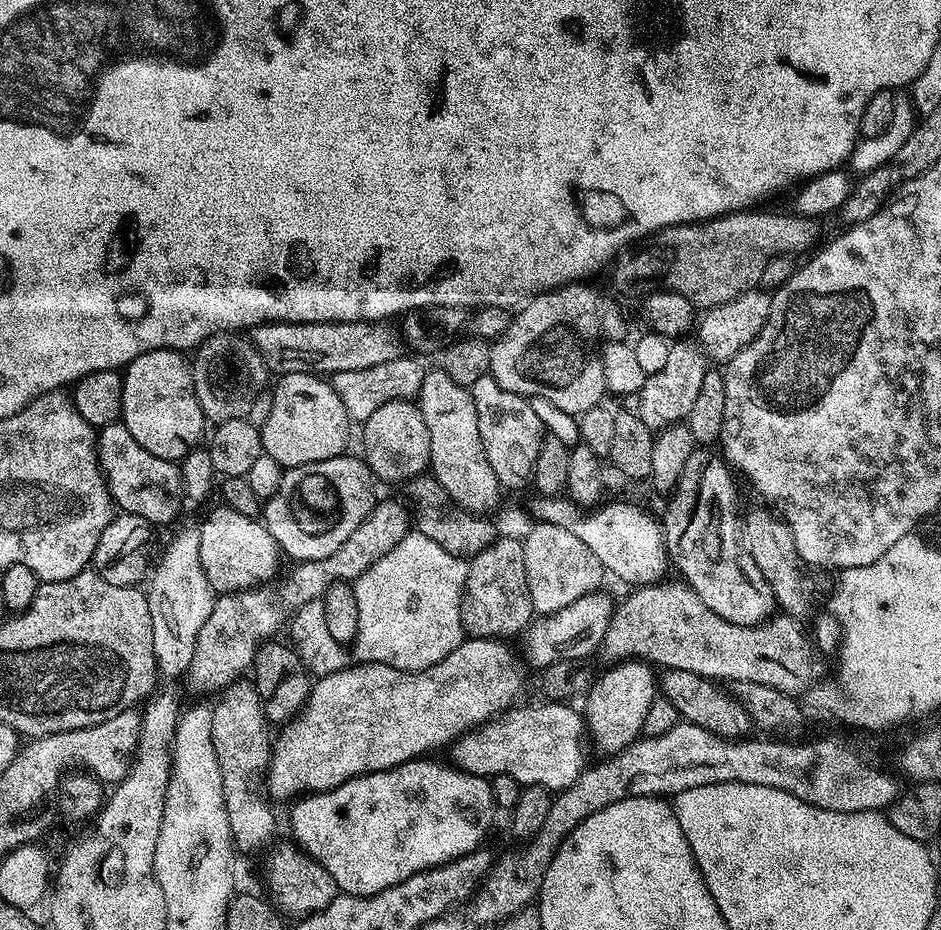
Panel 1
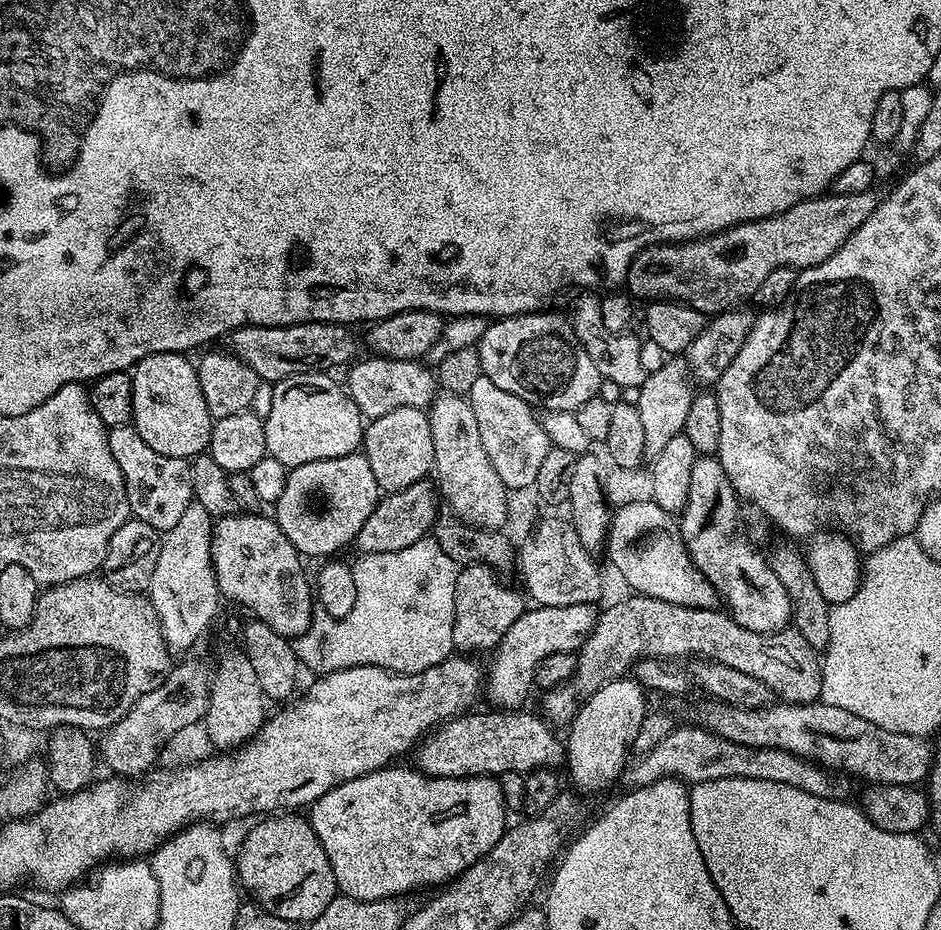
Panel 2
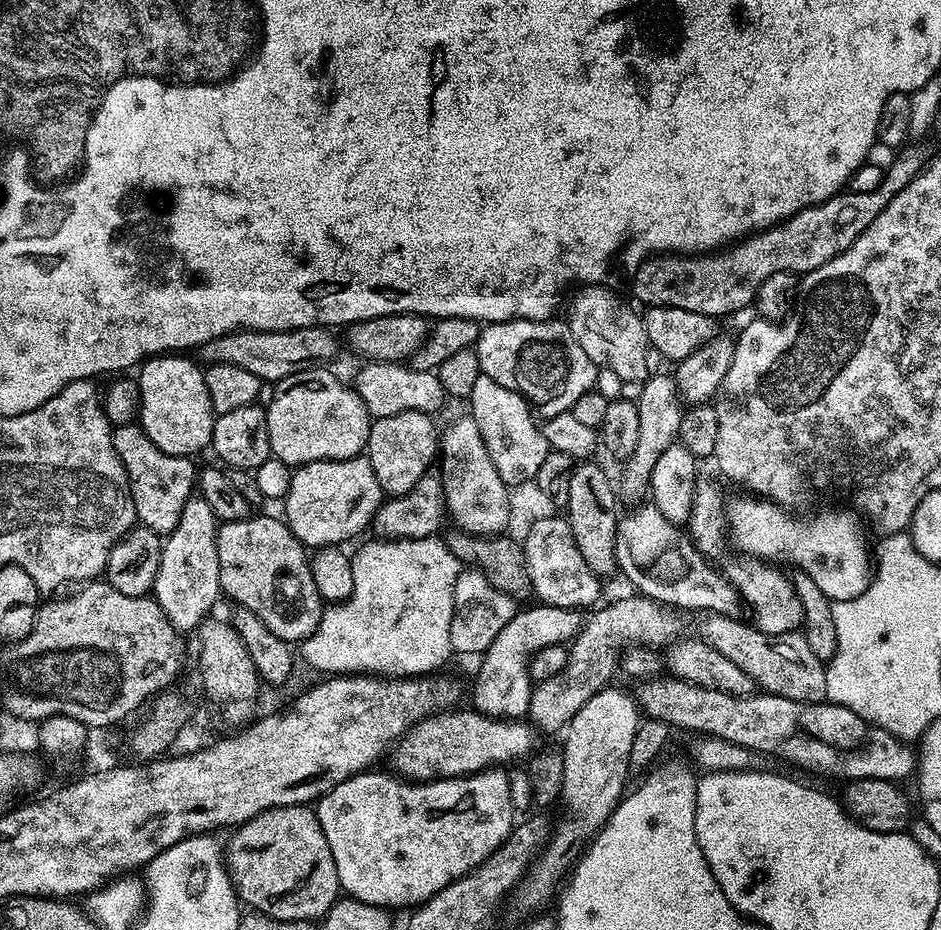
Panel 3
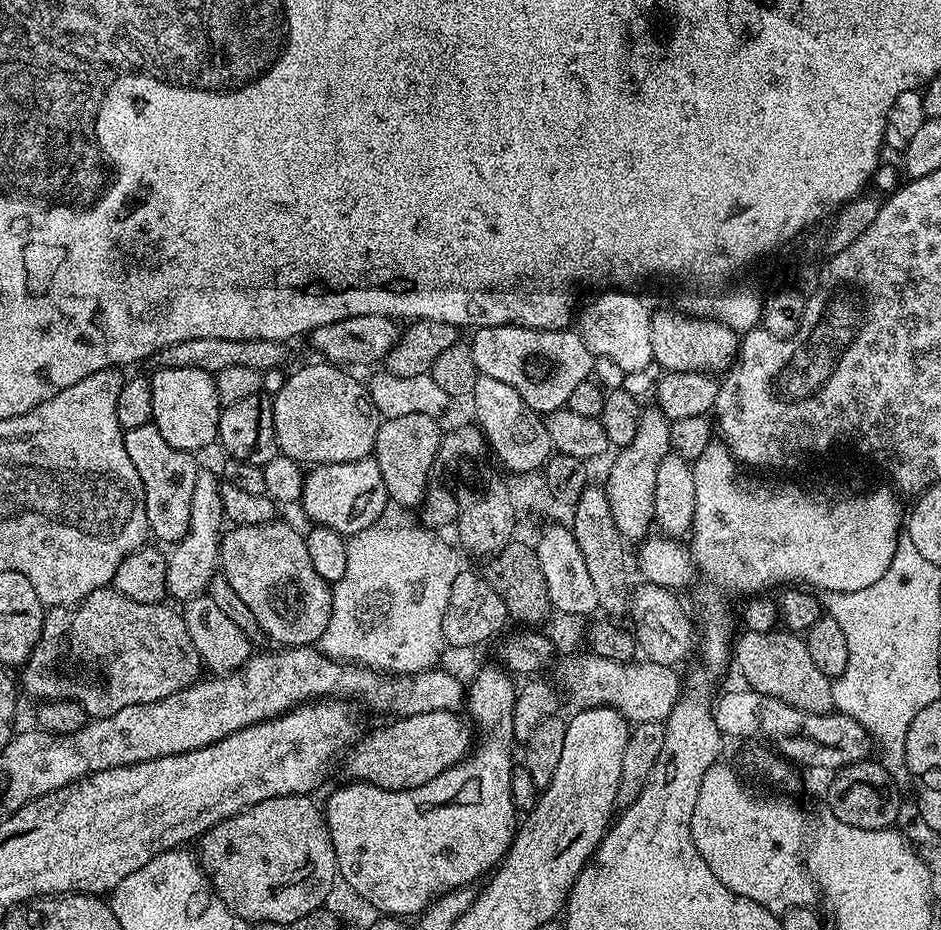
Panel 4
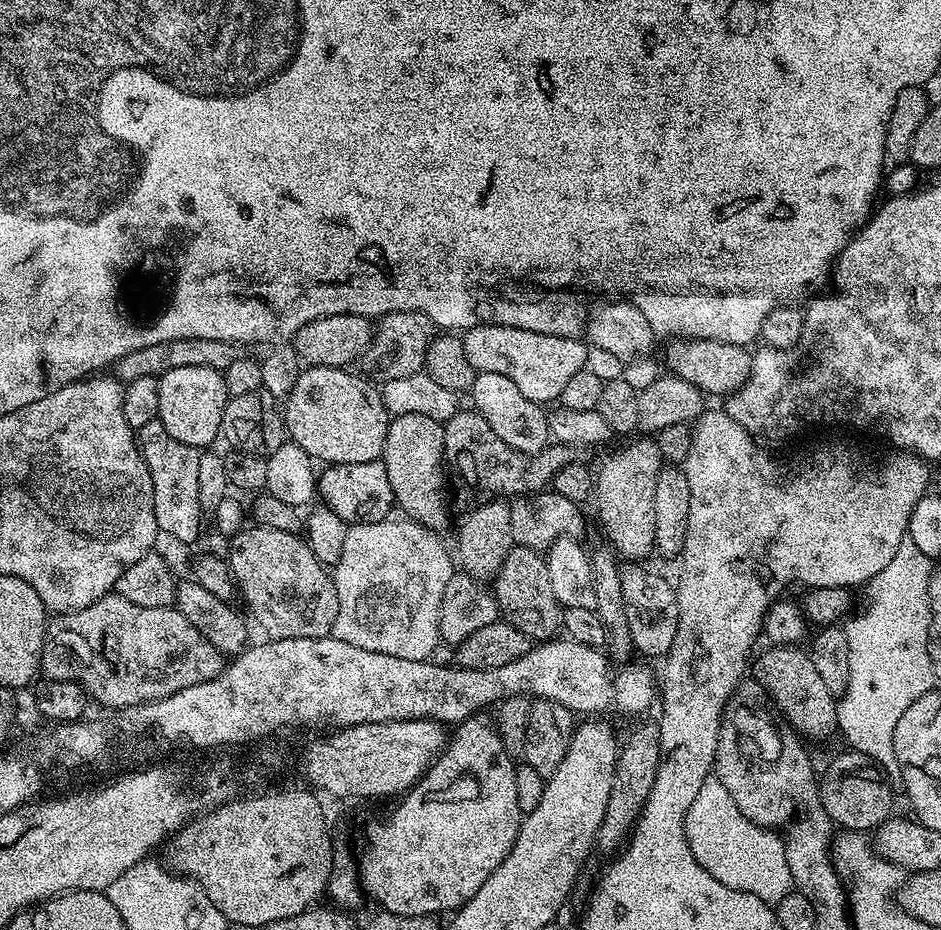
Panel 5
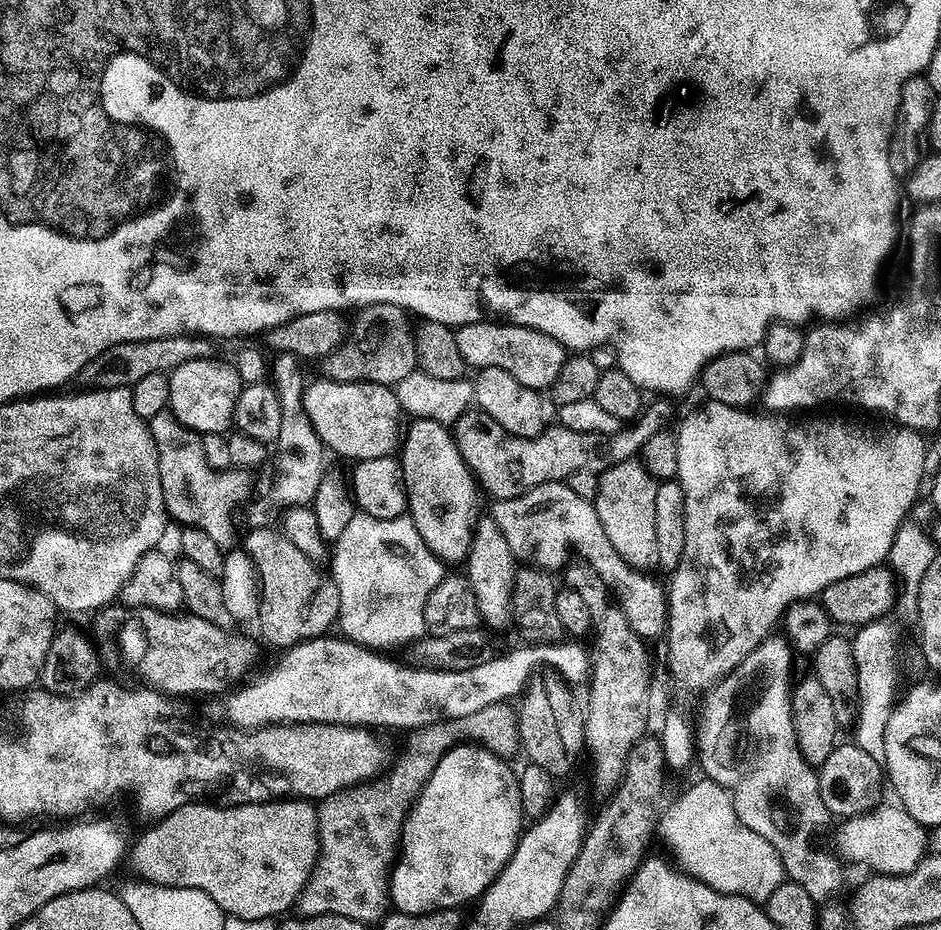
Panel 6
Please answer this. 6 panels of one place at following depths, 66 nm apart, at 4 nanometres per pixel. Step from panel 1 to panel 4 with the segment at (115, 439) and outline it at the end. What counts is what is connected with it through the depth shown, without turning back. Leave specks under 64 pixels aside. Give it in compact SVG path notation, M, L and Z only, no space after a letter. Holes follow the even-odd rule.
M151 422L127 429L124 445L126 454L130 454L130 462L134 462L134 470L138 470L138 478L142 478L149 533L165 540L168 546L175 545L186 534L190 522L191 495L198 471L197 457L170 446L170 442L158 434L156 425Z

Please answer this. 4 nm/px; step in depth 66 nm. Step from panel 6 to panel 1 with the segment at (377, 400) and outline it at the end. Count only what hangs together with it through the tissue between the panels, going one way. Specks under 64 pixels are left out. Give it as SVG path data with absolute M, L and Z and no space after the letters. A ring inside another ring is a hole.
M311 372L286 374L275 382L277 384L272 392L272 405L269 406L268 417L265 418L260 428L260 437L264 443L263 453L274 458L284 470L345 455L347 448L344 447L348 444L350 421L346 414L346 406L342 406L342 398L338 398L331 383L323 375Z

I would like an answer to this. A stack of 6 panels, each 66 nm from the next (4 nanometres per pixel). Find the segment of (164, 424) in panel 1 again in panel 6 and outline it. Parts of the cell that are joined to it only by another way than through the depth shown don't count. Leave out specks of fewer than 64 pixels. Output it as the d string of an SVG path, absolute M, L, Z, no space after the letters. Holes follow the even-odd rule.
M220 358L186 362L186 366L178 366L170 373L168 381L168 408L182 427L197 434L224 434L233 427L232 415L242 385L231 363L223 364Z

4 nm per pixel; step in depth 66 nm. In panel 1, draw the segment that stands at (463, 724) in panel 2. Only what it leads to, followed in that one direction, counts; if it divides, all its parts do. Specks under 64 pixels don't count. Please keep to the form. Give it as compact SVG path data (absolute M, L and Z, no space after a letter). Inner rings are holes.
M540 702L537 708L519 708L513 706L493 716L485 724L481 724L457 736L450 745L452 751L451 763L461 772L468 772L472 776L491 778L510 774L519 784L540 784L549 790L559 790L570 786L584 771L584 740L586 744L586 721L579 711L576 712L564 702Z

